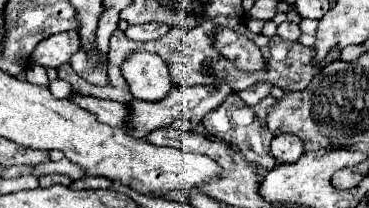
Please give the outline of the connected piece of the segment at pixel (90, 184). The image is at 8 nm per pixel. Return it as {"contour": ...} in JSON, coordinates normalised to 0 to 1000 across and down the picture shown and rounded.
{"contour":[[[238,846],[238,856],[217,856],[206,875],[195,875],[190,904],[201,913],[228,913],[228,904],[298,904],[304,865],[276,856],[276,846]]]}

